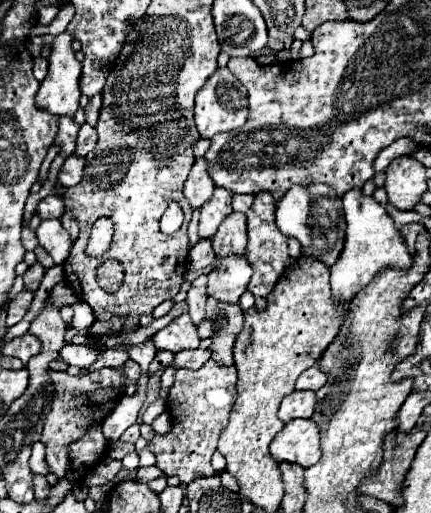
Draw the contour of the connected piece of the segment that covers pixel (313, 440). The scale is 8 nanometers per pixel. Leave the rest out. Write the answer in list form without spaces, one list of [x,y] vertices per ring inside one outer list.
[[[294,419],[270,443],[270,455],[276,463],[298,463],[312,467],[320,461],[320,433],[312,419]]]

